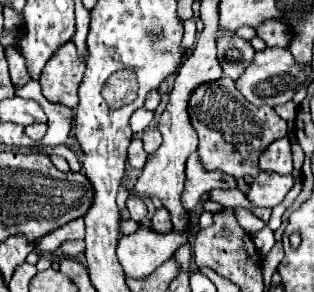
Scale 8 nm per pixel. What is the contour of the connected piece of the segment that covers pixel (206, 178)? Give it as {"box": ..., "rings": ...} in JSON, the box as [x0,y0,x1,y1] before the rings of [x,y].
{"box":[182,154,236,210],"rings":[[[190,154],[186,162],[186,186],[182,192],[182,204],[188,210],[194,210],[202,194],[210,192],[212,188],[236,188],[236,178],[228,174],[220,174],[220,170],[216,172],[204,170],[198,154]]]}

